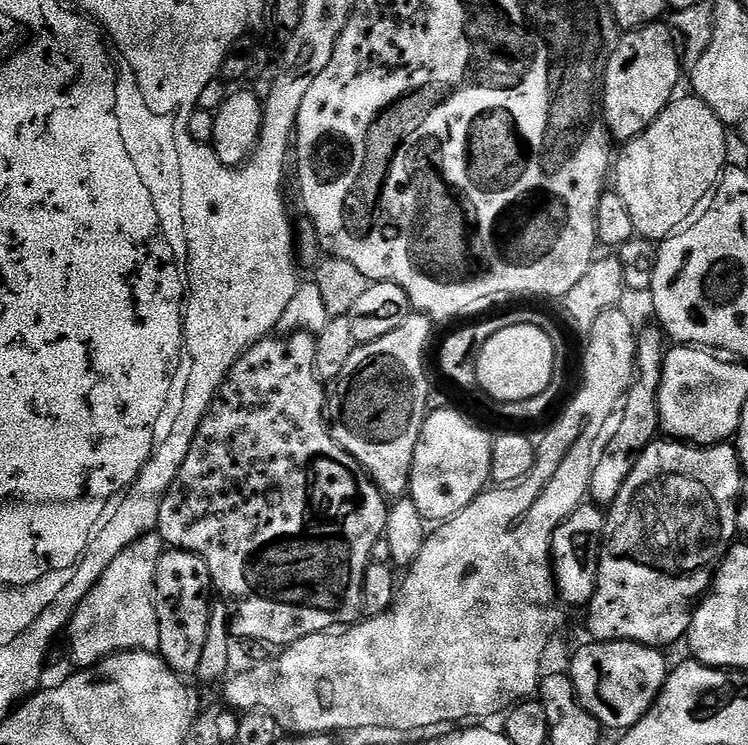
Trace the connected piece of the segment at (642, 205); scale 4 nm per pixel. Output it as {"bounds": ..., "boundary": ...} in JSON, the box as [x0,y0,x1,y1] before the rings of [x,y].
{"bounds":[614,94,729,242],"boundary":[[[694,94],[687,95],[673,99],[666,110],[658,114],[656,121],[641,136],[635,136],[623,149],[625,152],[621,156],[619,153],[614,160],[614,191],[622,198],[622,202],[626,202],[626,210],[630,210],[636,236],[653,242],[663,242],[669,236],[675,236],[701,211],[702,205],[713,195],[729,163],[729,129],[718,118],[718,114],[706,106],[706,102]]]}

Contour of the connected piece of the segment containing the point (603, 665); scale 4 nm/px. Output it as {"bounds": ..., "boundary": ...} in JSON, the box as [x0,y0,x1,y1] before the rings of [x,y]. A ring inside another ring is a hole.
{"bounds":[572,640,670,728],"boundary":[[[633,640],[588,642],[572,656],[572,685],[576,697],[605,728],[633,728],[656,705],[668,680],[670,663],[660,648],[635,644]]]}

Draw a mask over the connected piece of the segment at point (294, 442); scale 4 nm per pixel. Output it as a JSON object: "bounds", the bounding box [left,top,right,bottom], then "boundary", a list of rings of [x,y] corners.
{"bounds":[156,332,390,646],"boundary":[[[293,332],[292,335],[265,336],[241,354],[216,392],[216,397],[212,399],[208,413],[202,418],[196,437],[192,440],[190,454],[186,456],[186,462],[182,462],[158,514],[156,528],[165,545],[169,549],[181,548],[183,552],[198,554],[206,562],[213,589],[218,593],[219,599],[228,605],[230,627],[237,641],[261,640],[264,644],[290,646],[310,634],[332,632],[341,626],[351,626],[361,619],[364,610],[362,582],[372,560],[374,542],[383,537],[390,504],[368,475],[368,471],[332,437],[330,424],[326,419],[326,384],[316,373],[315,353],[315,335]]]}

